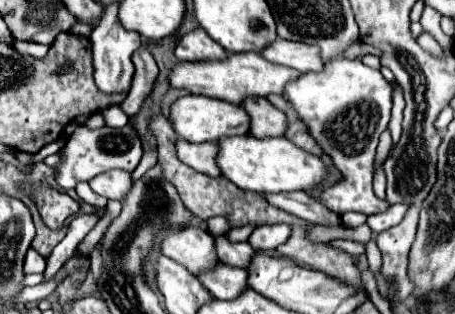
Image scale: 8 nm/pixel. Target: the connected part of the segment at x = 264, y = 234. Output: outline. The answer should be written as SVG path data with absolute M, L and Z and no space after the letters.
M285 224L259 226L259 228L253 230L253 234L249 236L247 242L249 242L255 250L265 252L265 250L273 250L273 248L277 248L279 244L283 244L289 234L291 234L291 228L285 226Z

